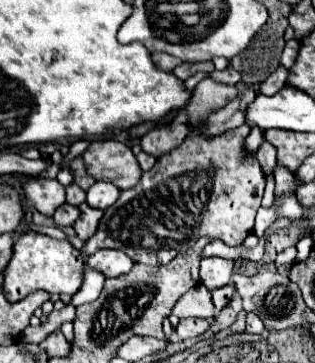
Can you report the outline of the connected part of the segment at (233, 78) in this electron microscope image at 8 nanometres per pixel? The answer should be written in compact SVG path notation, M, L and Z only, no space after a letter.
M228 65L224 71L214 71L212 79L220 81L220 83L226 83L226 85L236 85L240 81L240 73L232 65Z

